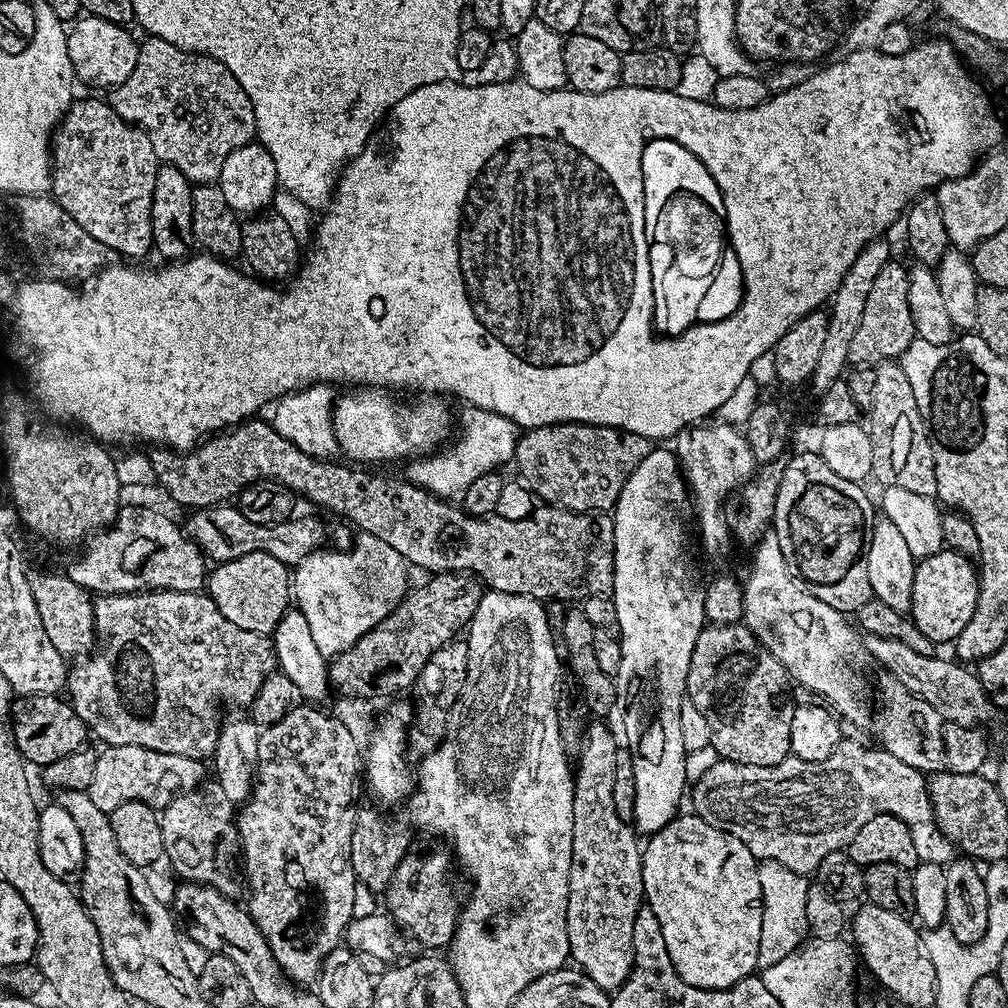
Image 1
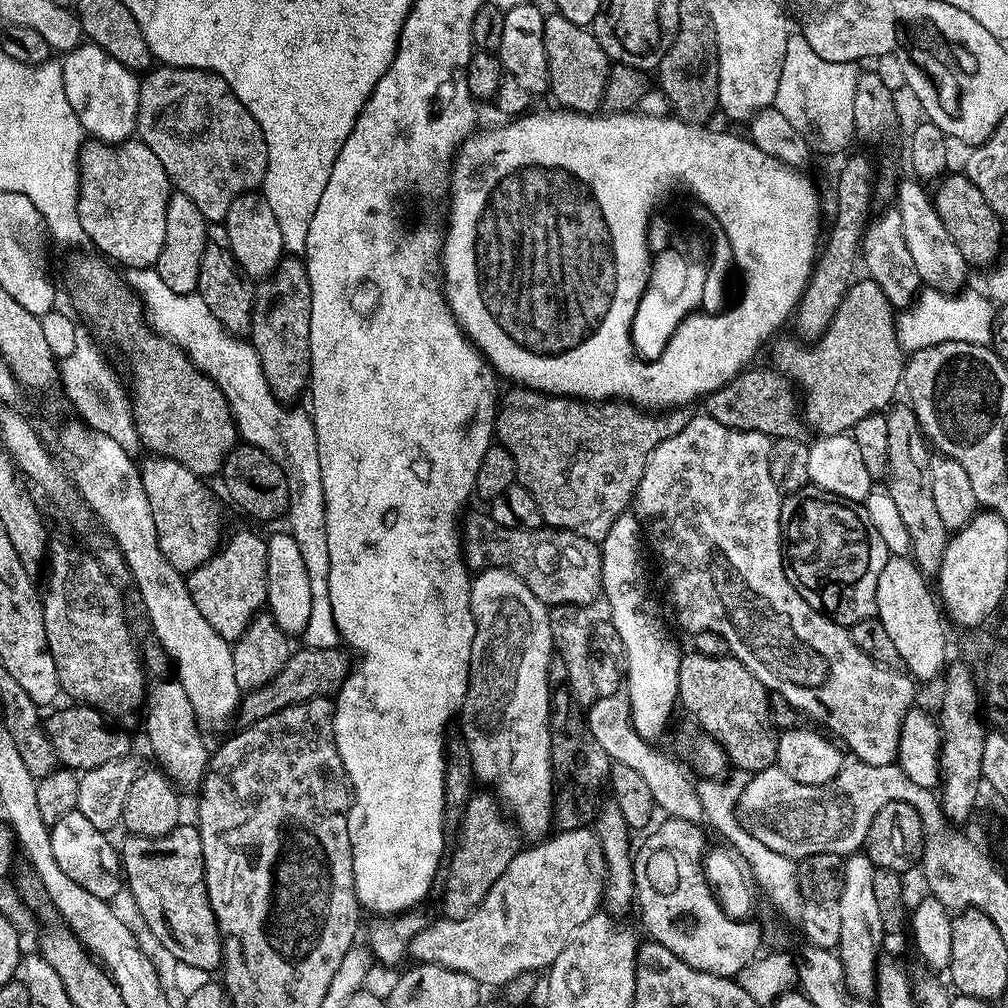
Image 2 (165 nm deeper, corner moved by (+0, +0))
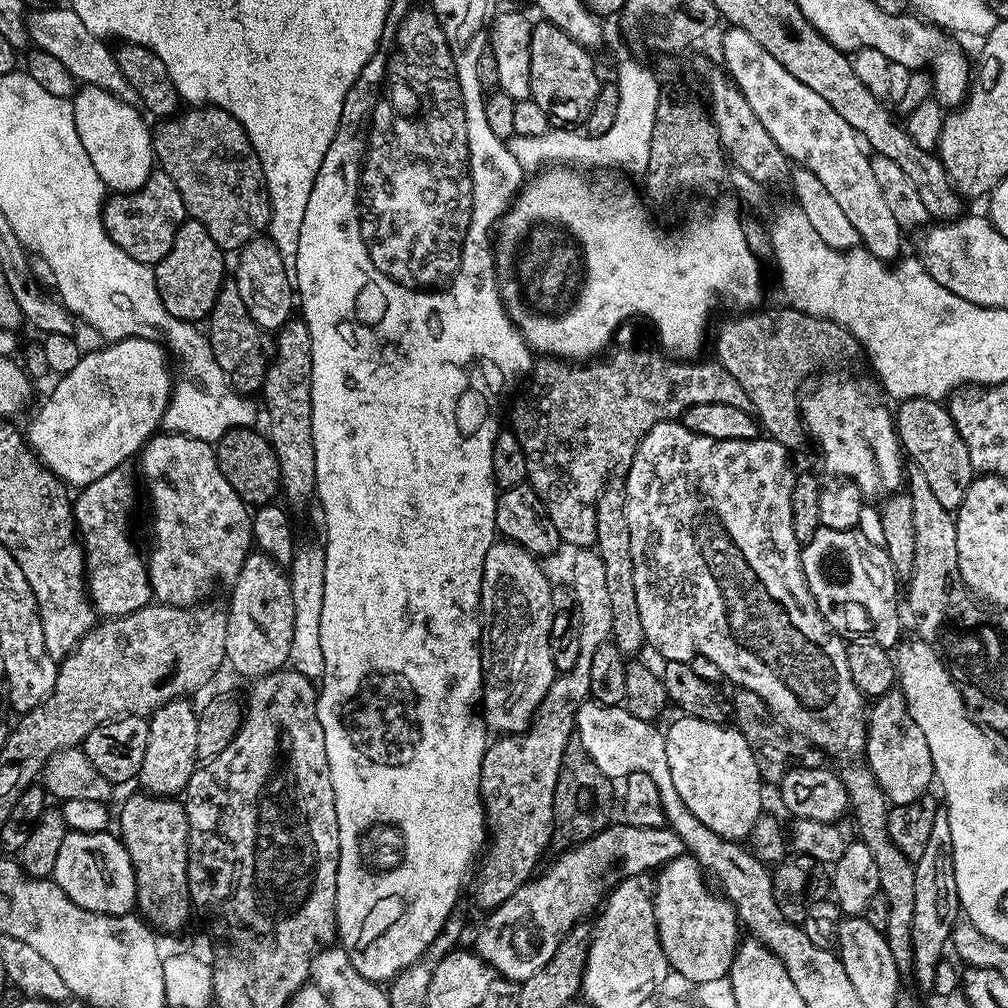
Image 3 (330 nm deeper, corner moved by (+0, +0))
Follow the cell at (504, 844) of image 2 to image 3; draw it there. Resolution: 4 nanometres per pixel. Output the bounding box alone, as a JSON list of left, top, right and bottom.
[474,550,612,910]

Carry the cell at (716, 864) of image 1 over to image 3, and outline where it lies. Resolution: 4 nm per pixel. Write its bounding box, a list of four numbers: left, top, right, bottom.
[652,854,742,986]

